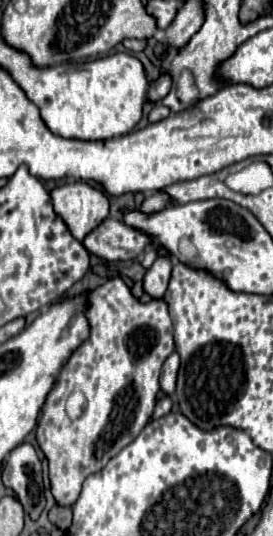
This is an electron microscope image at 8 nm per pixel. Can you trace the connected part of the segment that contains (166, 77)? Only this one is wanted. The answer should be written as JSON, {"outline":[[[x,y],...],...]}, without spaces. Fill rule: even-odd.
{"outline":[[[169,72],[159,74],[159,78],[153,80],[151,86],[149,86],[147,100],[149,100],[149,102],[159,102],[159,100],[163,100],[163,98],[169,94],[171,86],[173,86],[173,78],[171,78],[171,74],[169,74]]]}

